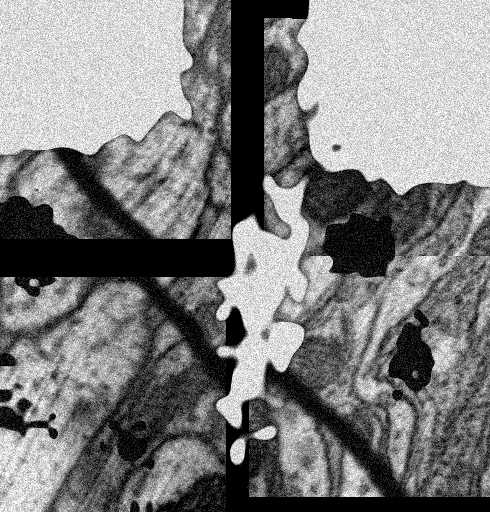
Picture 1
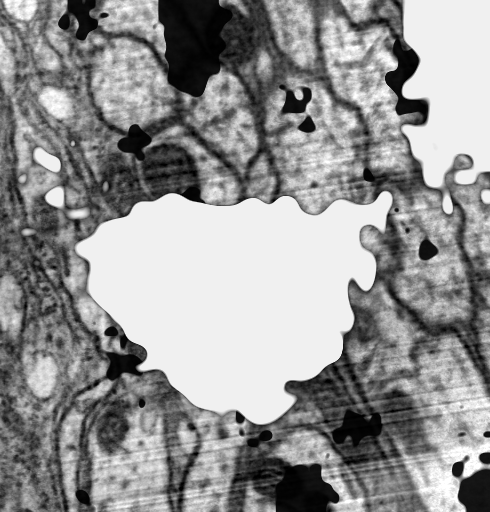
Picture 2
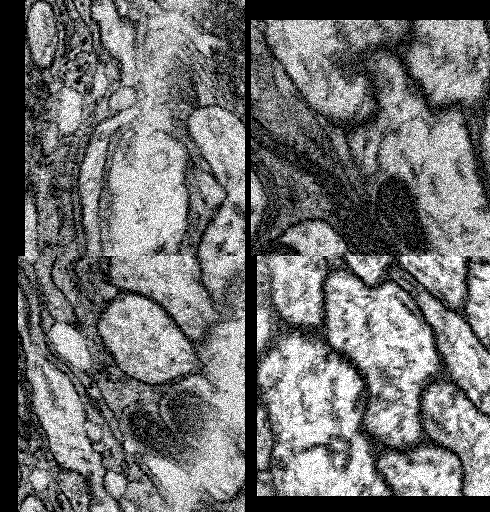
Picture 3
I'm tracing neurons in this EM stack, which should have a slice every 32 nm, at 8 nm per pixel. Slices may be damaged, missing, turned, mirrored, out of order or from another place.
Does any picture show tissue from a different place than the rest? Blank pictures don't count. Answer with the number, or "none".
none

